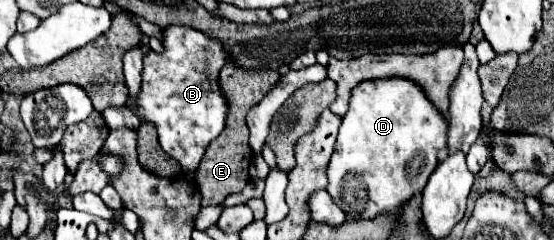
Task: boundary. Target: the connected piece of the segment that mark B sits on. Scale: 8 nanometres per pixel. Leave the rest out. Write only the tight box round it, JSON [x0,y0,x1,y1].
[126,25,228,171]

